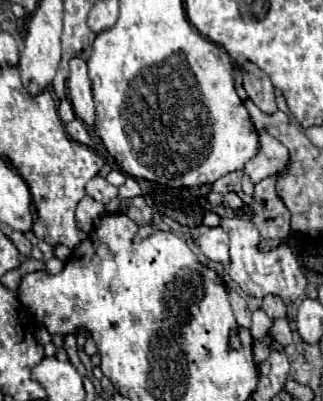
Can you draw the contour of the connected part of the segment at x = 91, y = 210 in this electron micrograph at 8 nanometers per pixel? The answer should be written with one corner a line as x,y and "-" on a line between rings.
83,197
83,201
77,205
77,213
75,213
75,219
77,219
77,225
79,229
83,229
85,233
91,233
95,229
95,221
99,217
103,217
107,211
105,207
91,199
91,197

